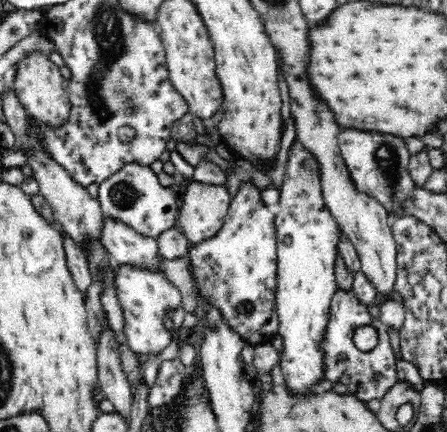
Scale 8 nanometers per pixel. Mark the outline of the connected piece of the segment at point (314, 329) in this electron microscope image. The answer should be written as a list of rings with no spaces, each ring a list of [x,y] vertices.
[[[298,141],[292,143],[288,152],[280,190],[279,208],[275,223],[278,237],[276,302],[279,325],[277,334],[280,334],[282,338],[280,372],[285,380],[283,384],[293,397],[310,397],[313,393],[320,392],[318,386],[327,379],[327,350],[324,350],[323,344],[328,332],[331,300],[338,288],[334,262],[336,262],[338,252],[338,237],[342,232],[323,199],[319,166],[312,153],[308,152]]]

